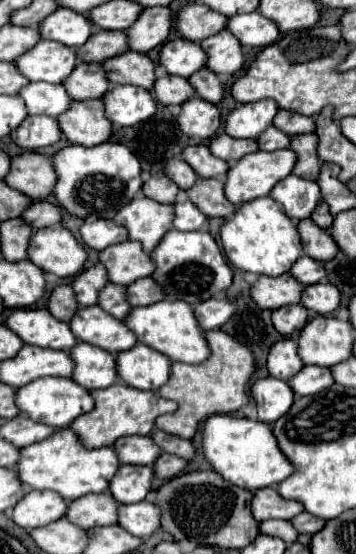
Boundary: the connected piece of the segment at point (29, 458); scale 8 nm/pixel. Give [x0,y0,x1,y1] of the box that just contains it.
[17,428,121,500]

